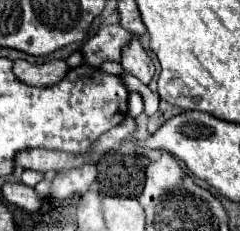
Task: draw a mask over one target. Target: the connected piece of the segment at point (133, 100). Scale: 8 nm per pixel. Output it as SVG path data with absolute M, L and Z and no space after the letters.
M132 92L128 97L128 116L135 118L143 113L144 103L140 94Z

